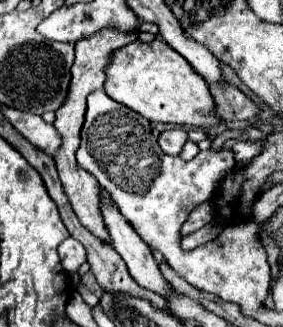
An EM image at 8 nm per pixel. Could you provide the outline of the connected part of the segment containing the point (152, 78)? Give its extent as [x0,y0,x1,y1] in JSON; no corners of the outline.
[103,37,221,129]

